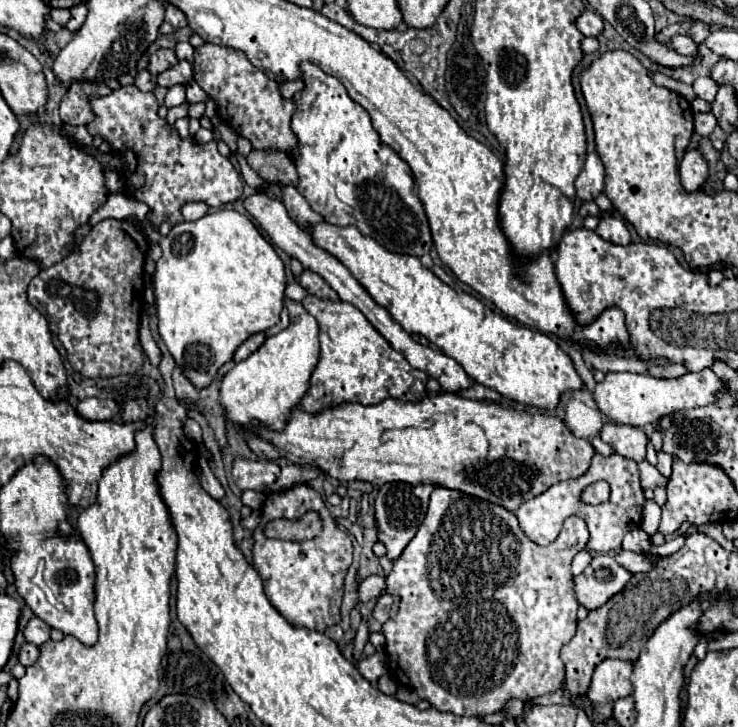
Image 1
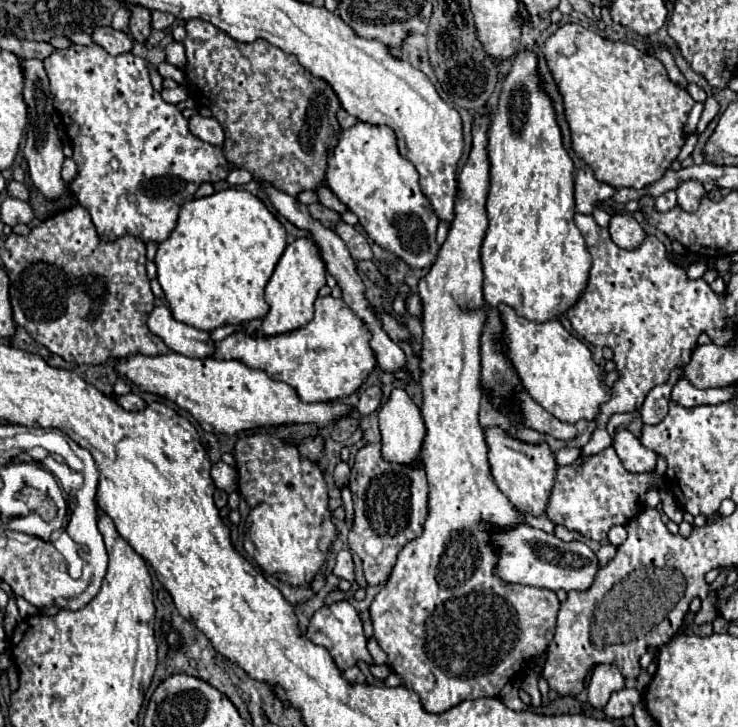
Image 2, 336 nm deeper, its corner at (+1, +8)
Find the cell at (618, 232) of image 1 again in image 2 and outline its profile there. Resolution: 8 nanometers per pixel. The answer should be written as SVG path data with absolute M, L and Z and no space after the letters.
M628 212L612 216L608 230L610 230L610 236L612 236L614 244L624 248L624 250L636 250L646 238L644 228Z

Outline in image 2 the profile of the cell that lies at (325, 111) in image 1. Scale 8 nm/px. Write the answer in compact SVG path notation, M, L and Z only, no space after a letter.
M358 122L348 130L340 130L340 142L328 158L326 184L332 190L332 194L336 194L360 218L362 228L378 246L396 254L410 268L430 268L434 264L440 250L436 242L438 216L434 214L426 194L420 190L416 168L400 156L394 132L388 126L370 126L366 122Z

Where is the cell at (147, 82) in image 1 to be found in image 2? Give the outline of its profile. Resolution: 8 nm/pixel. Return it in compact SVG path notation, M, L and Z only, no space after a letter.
M110 26L94 30L92 32L92 42L102 46L108 54L124 54L124 52L132 50L132 40L128 38L128 34L118 32Z

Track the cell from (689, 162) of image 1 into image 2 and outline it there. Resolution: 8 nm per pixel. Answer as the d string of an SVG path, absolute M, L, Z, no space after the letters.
M688 180L688 182L682 182L676 190L678 194L678 206L686 212L696 212L698 210L698 204L702 200L702 196L706 194L704 186L696 180Z

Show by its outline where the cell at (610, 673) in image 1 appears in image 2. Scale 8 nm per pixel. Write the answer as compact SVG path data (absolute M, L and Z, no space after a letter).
M602 664L592 670L590 682L588 682L588 702L602 710L610 698L612 692L624 688L624 676L620 670L612 664Z

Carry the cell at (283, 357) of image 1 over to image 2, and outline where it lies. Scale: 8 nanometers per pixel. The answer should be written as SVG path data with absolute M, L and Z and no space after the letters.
M296 238L294 242L290 242L282 258L278 260L270 282L266 284L266 302L270 306L270 312L266 314L258 332L264 336L274 336L306 326L312 320L318 290L324 284L326 284L326 264L320 256L316 242L312 238Z

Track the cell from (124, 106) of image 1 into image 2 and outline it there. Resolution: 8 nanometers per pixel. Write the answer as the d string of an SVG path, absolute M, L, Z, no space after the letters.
M70 44L64 50L54 50L44 60L44 70L50 80L54 108L62 118L72 118L68 136L74 150L78 174L70 182L70 190L78 204L90 212L102 242L114 242L120 236L134 236L146 242L164 242L178 220L180 208L194 198L202 182L218 182L228 176L228 162L220 146L212 146L196 138L188 130L188 120L180 110L160 98L150 84L150 68L142 58L130 52L110 56L102 46Z

